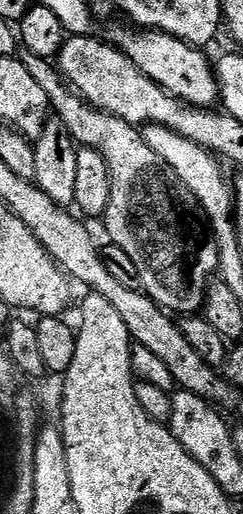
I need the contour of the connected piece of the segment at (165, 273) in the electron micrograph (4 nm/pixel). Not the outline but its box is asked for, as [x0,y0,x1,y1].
[19,51,221,317]

